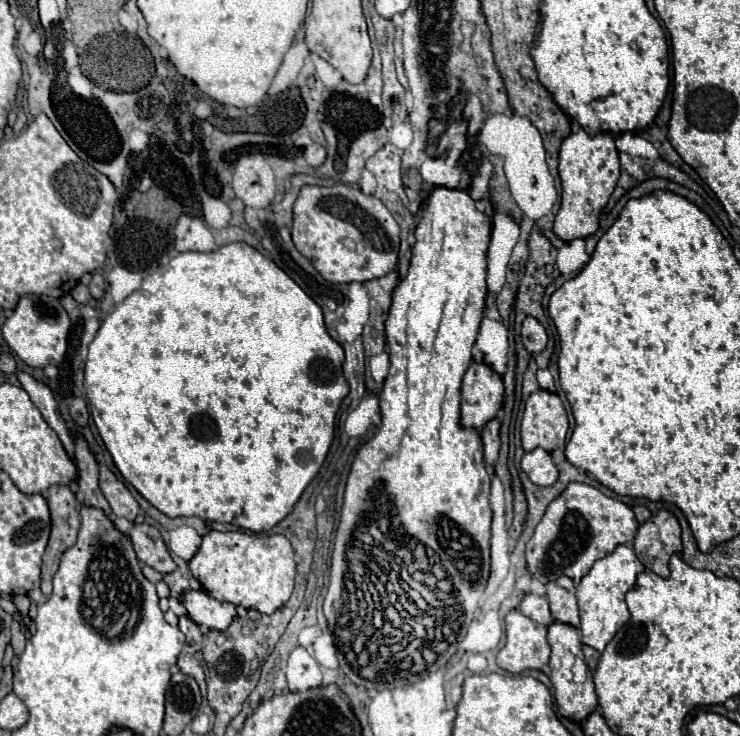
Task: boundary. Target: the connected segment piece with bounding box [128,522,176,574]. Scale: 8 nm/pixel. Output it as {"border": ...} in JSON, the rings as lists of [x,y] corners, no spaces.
{"border":[[[134,524],[132,530],[128,532],[128,536],[132,538],[134,550],[138,554],[138,560],[144,562],[146,566],[162,572],[162,574],[170,574],[176,570],[176,564],[160,536],[160,532],[150,526],[150,524]]]}

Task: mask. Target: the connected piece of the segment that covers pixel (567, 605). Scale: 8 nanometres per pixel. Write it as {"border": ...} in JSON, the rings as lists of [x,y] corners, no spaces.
{"border":[[[560,576],[560,580],[548,582],[546,584],[546,596],[548,596],[554,620],[570,624],[574,628],[580,626],[578,602],[574,596],[574,582],[568,580],[568,576]]]}

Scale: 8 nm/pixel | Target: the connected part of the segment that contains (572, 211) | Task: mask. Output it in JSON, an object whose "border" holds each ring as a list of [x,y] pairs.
{"border":[[[582,128],[572,132],[560,146],[558,170],[562,182],[562,204],[554,220],[554,232],[564,242],[574,238],[588,238],[598,230],[598,216],[614,192],[620,176],[620,160],[614,146],[614,136],[610,132],[590,136]]]}

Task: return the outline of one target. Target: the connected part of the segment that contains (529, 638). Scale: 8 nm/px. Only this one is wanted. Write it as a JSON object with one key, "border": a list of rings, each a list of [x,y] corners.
{"border":[[[518,610],[506,614],[506,644],[498,652],[498,666],[510,674],[542,670],[550,658],[546,626],[536,624]]]}

